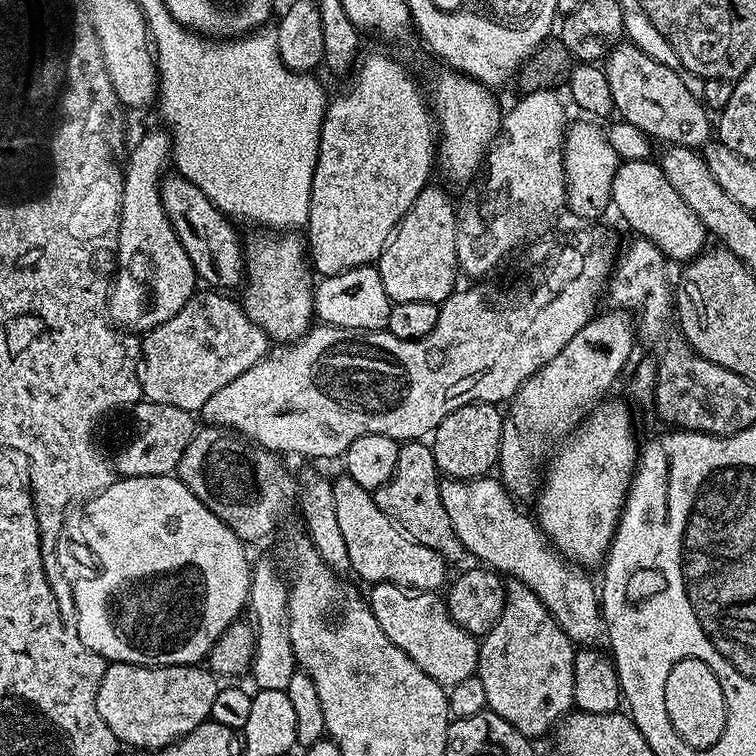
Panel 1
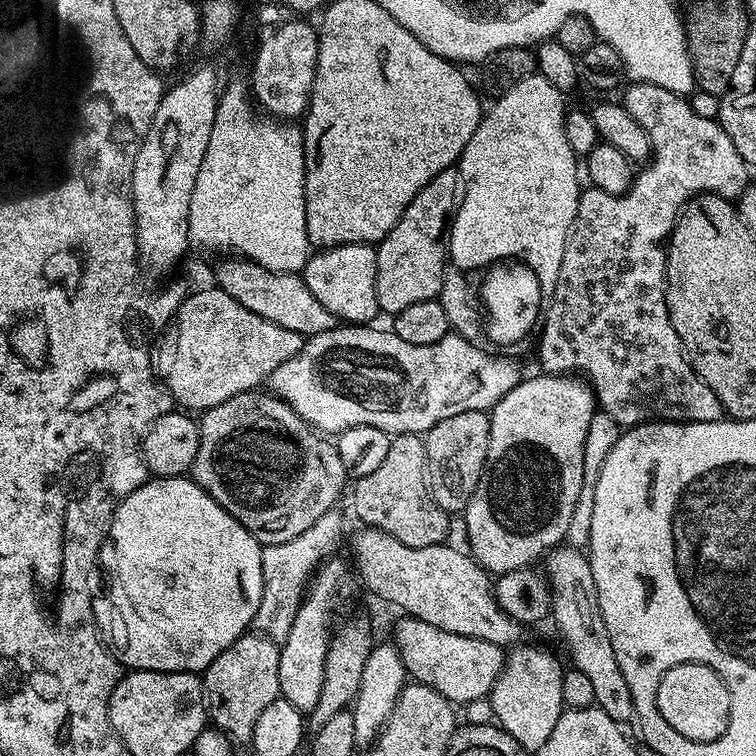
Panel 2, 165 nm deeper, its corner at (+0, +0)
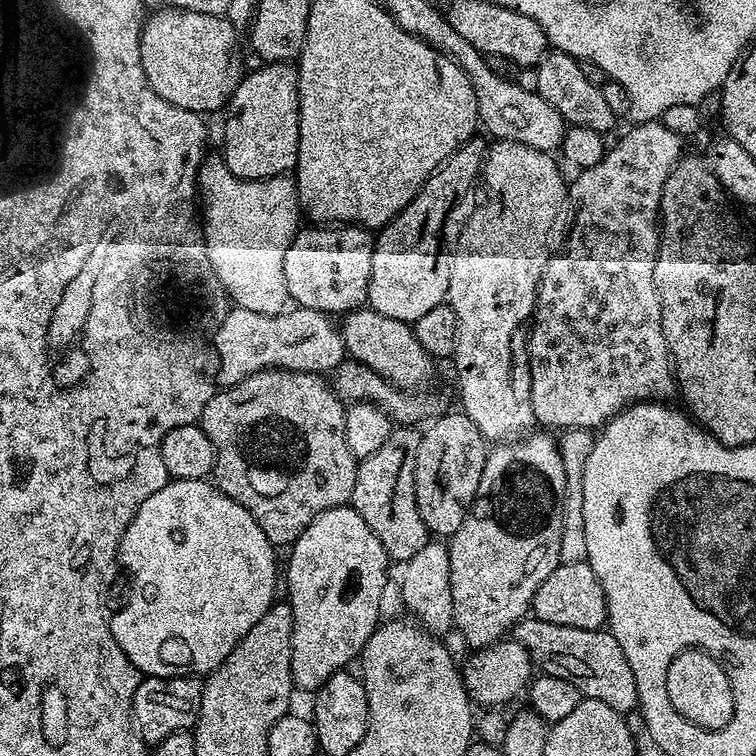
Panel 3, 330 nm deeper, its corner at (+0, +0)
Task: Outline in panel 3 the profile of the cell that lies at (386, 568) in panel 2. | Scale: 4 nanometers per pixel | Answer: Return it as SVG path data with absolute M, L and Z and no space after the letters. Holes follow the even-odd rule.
M525 618L516 625L514 638L530 654L533 665L543 675L566 678L574 682L581 697L598 702L606 702L621 714L635 713L638 708L638 686L634 686L634 670L607 630L578 630L574 626L554 626L554 622L542 622L535 618Z

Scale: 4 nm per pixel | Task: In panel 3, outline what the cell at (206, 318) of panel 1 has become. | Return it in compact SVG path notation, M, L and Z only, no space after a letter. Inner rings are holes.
M229 307L223 322L214 329L216 352L220 355L220 384L227 386L245 380L256 372L273 368L291 372L331 374L346 359L344 339L337 321L329 313L293 307L277 316L254 314L254 310Z

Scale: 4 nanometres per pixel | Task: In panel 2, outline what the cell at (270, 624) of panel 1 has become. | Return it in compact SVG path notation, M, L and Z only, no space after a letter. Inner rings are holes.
M333 510L322 514L322 518L318 518L318 522L310 526L310 530L298 534L298 538L290 538L290 542L261 547L264 583L262 602L258 602L258 614L254 614L252 619L255 631L259 635L283 642L286 634L290 634L290 626L294 626L294 617L298 615L298 606L302 606L304 601L308 581L312 579L325 557L331 553L328 551L340 540L344 520L338 513L339 511Z

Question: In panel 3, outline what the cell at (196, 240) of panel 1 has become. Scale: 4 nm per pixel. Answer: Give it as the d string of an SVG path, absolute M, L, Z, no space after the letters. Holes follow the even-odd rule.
M356 308L343 317L339 325L344 339L345 353L351 359L374 370L383 380L395 384L405 390L420 390L432 376L434 357L422 350L422 342L418 342L413 325L398 318L386 318L386 314L378 314L373 308Z

